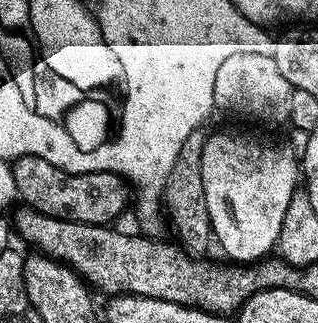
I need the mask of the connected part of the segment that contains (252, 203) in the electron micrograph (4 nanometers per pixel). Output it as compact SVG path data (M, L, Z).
M209 133L202 151L202 181L212 232L222 243L225 259L251 264L276 250L286 208L302 178L302 162L292 146L255 142L240 134Z

